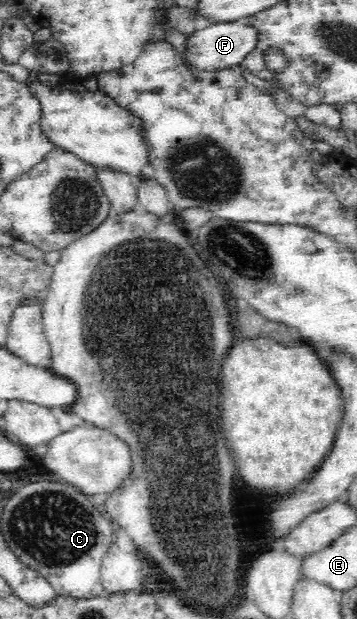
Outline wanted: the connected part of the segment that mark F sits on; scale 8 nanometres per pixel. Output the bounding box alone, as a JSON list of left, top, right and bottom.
[186,21,261,70]

